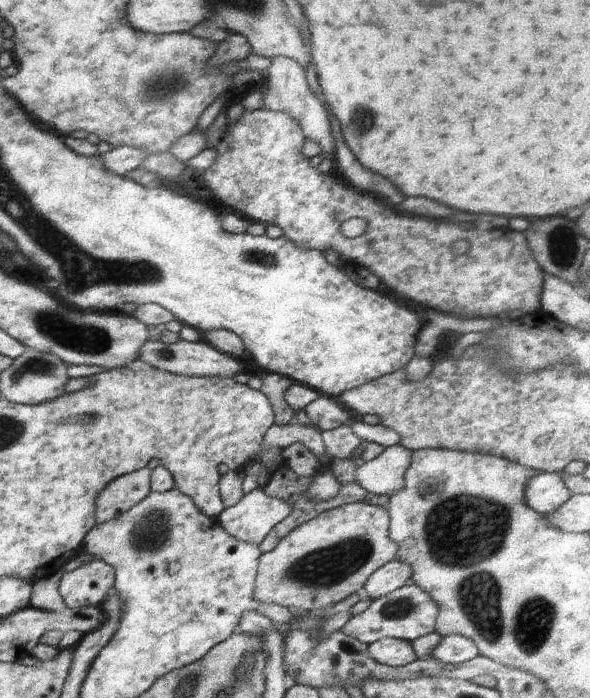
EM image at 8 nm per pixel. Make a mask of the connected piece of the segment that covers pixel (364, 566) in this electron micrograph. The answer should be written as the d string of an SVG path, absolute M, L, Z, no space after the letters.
M343 504L298 525L270 552L261 554L253 596L260 603L279 605L294 617L302 617L360 593L368 577L383 564L396 559L397 552L398 545L389 537L386 507Z

